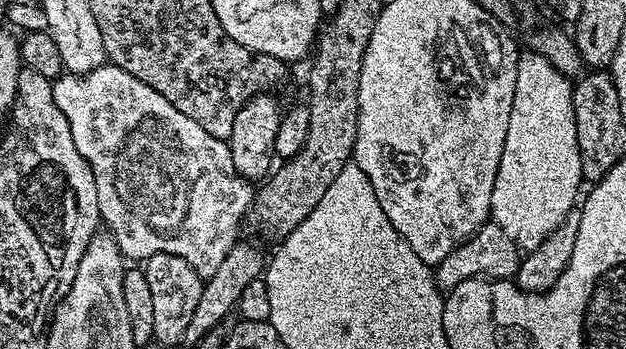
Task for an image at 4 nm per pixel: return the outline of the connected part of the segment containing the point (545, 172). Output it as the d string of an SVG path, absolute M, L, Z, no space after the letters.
M526 50L526 52L522 51L517 58L515 102L511 106L511 122L507 122L507 142L503 146L503 158L499 162L499 174L495 174L495 190L491 190L492 223L499 225L503 234L513 240L519 249L524 250L526 253L534 252L539 246L539 242L543 242L543 238L547 238L547 234L551 234L551 230L555 230L555 226L559 226L559 222L563 222L563 218L567 218L567 214L574 211L575 205L578 203L577 187L579 187L580 184L583 184L583 177L581 174L581 163L579 162L577 135L575 134L573 84L570 83L562 72L555 70L555 66L551 66L551 62L547 58L540 56L538 52L532 50Z

